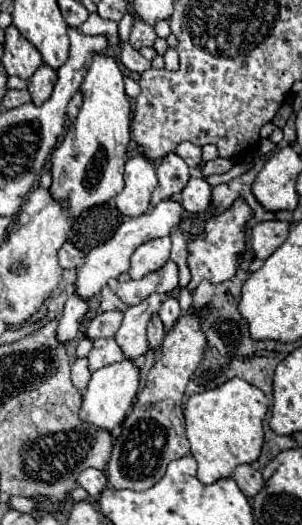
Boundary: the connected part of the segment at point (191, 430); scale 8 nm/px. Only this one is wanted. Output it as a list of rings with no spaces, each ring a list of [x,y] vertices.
[[[231,378],[219,388],[193,394],[185,402],[185,434],[191,444],[191,456],[197,460],[199,482],[213,484],[229,478],[239,464],[253,464],[259,458],[267,408],[267,396],[241,378]]]

